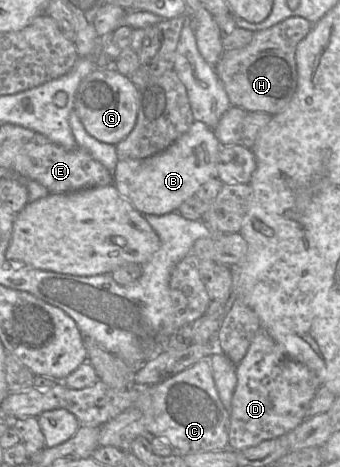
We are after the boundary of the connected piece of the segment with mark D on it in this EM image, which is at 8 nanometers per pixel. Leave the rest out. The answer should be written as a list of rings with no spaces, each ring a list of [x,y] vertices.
[[[259,328],[244,358],[236,365],[237,383],[232,396],[228,448],[240,451],[271,440],[299,426],[305,419],[320,383],[304,364],[291,358]]]

